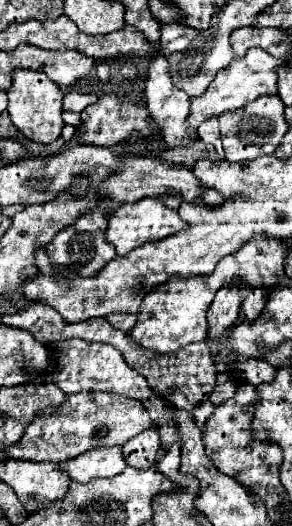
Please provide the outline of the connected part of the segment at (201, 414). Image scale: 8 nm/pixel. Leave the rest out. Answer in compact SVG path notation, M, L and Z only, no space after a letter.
M203 400L203 404L197 404L195 410L193 410L193 416L195 416L195 422L199 424L199 428L203 428L203 420L207 420L209 416L213 414L213 404L209 400Z

